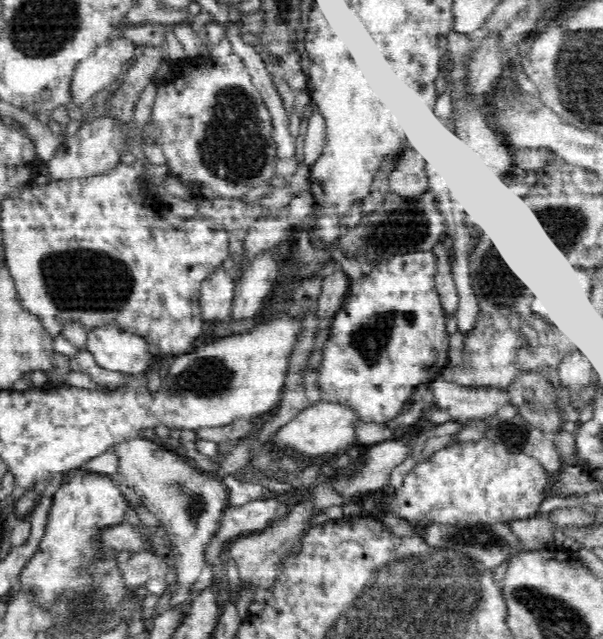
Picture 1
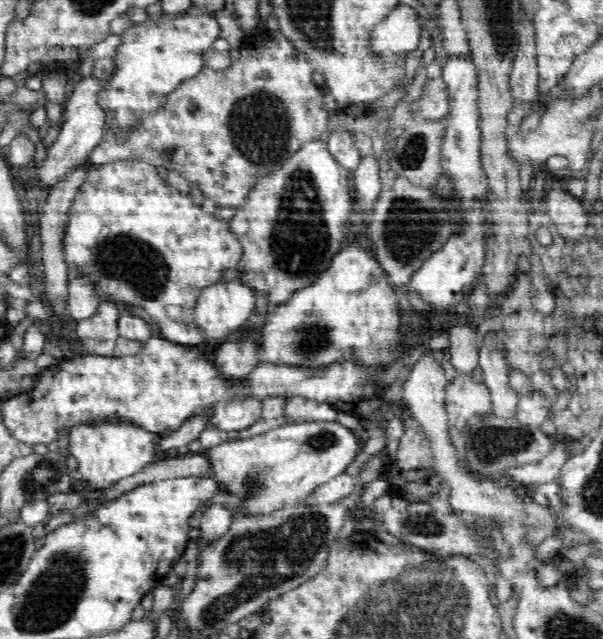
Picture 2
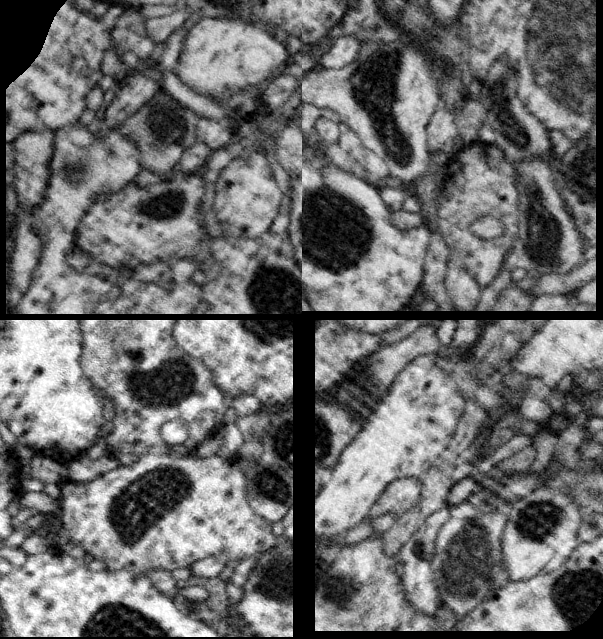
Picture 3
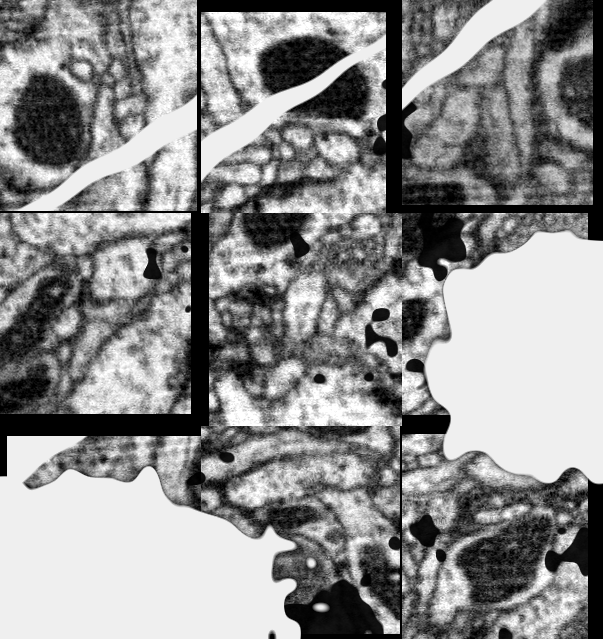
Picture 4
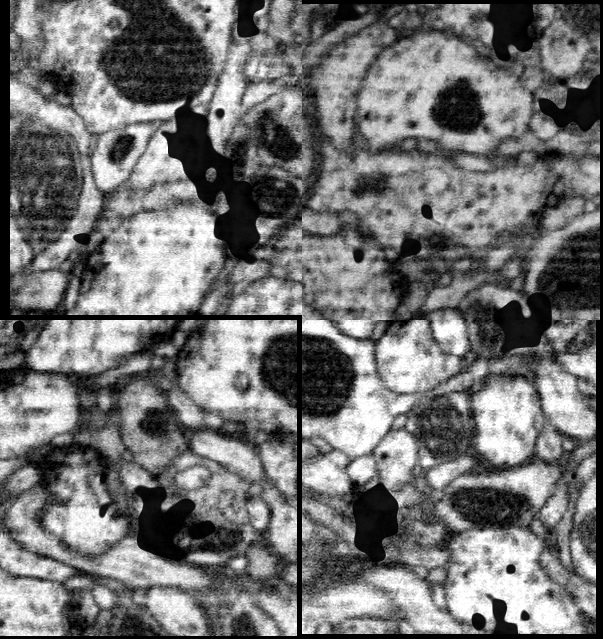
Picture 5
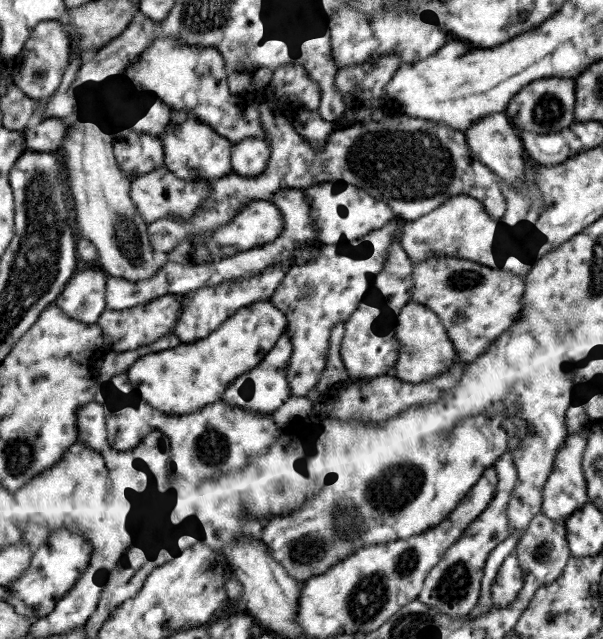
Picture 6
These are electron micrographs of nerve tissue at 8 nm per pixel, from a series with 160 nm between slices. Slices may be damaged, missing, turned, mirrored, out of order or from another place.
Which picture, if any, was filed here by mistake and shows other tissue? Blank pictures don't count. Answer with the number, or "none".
6

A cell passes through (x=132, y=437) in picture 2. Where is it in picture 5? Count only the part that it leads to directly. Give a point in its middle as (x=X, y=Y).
(x=506, y=413)

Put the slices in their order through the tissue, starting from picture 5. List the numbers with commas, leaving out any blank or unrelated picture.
5, 3, 2, 4, 1

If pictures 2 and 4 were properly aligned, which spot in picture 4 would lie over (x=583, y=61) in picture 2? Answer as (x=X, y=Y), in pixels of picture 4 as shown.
(x=578, y=47)

